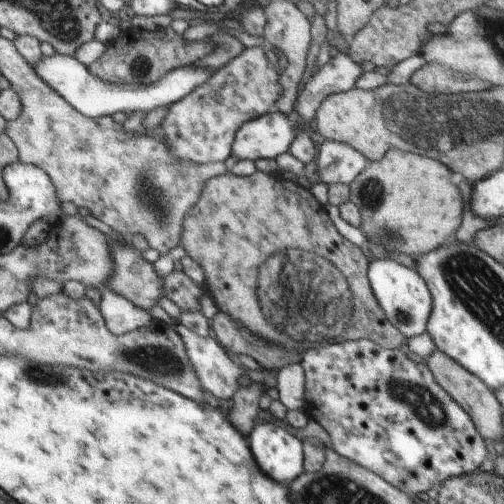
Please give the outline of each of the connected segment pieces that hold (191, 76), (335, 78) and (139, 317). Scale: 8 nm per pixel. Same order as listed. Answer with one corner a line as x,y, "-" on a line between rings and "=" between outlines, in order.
52,53
44,55
37,60
32,68
38,76
48,83
57,93
71,103
83,115
88,118
100,118
116,114
116,112
130,112
136,110
150,111
158,106
168,106
184,98
198,85
204,84
216,72
211,69
194,69
193,66
186,66
171,70
158,82
152,84
132,85
108,82
100,77
94,76
87,66
82,65
76,57
=
339,52
336,56
332,57
324,66
314,74
308,82
306,82
302,93
297,96
295,110
300,116
300,122
303,124
313,124
317,113
319,104
331,94
341,93
350,90
355,86
356,79
363,73
362,68
358,63
354,62
346,52
=
110,289
101,294
100,307
106,326
118,336
138,330
153,320
150,312
134,306
127,298

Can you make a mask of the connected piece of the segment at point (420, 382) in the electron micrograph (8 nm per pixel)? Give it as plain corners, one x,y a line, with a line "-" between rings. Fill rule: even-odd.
368,339
342,341
339,344
310,348
305,354
301,355
300,364
305,372
308,416
319,422
327,430
331,438
330,444
333,445
332,449
361,467
381,476
388,484
407,495
422,494
422,492
428,492
430,488
443,483
449,478
476,472
480,470
482,463
487,459
488,450
484,443
485,438
478,432
470,415
436,382
426,363
417,364
413,362
404,350
398,349
398,344
396,349
386,349

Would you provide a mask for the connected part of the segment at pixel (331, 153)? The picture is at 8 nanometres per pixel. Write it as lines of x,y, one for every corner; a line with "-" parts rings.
325,141
317,150
316,174
324,184
349,185
366,168
368,160
360,151
338,141

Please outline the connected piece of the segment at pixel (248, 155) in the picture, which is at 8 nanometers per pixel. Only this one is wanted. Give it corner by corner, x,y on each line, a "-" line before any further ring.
270,112
248,121
233,142
233,151
239,160
275,159
287,152
295,137
298,124
286,115

